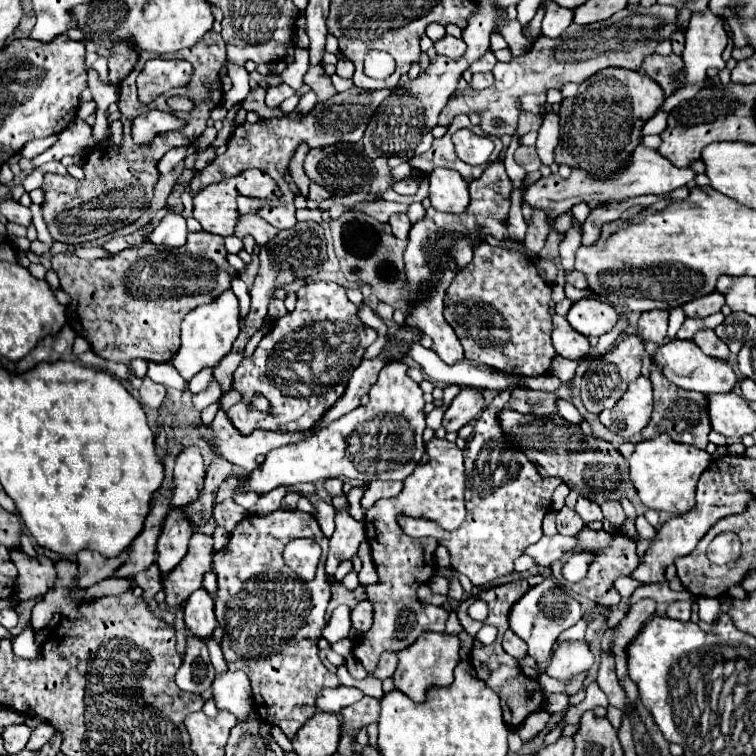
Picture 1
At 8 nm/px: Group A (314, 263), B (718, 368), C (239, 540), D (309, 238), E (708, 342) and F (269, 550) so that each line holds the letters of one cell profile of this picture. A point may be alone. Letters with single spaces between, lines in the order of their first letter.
A D
B
C F
E

